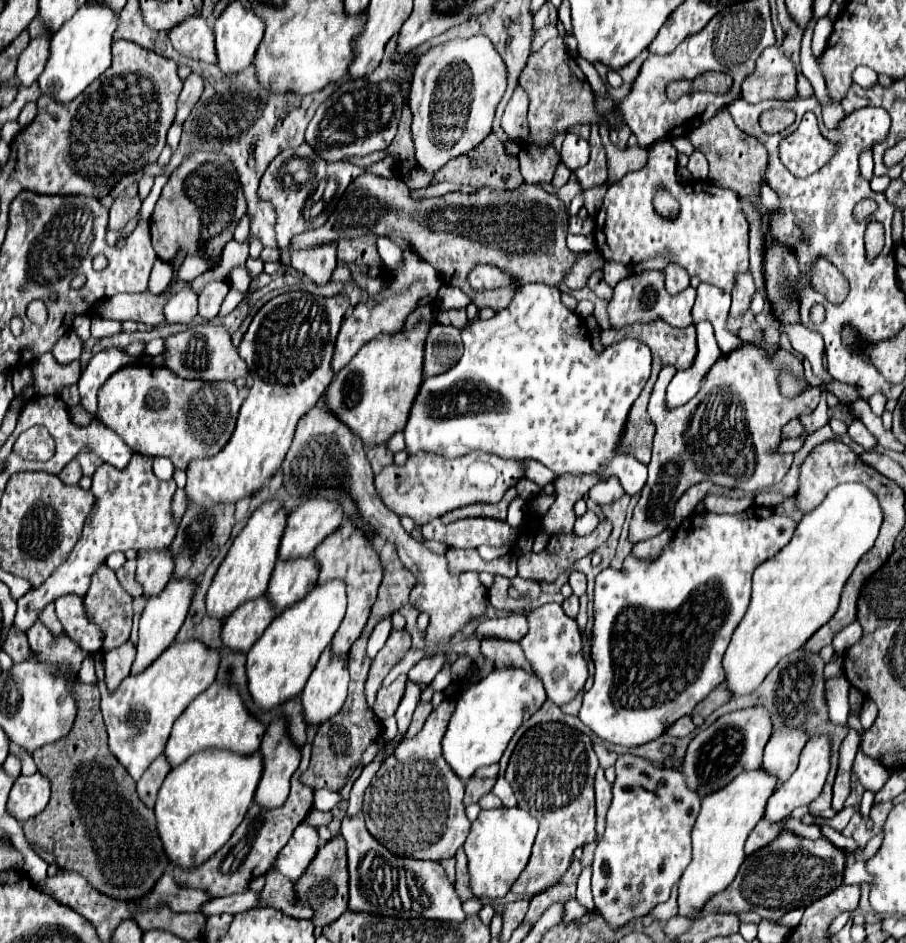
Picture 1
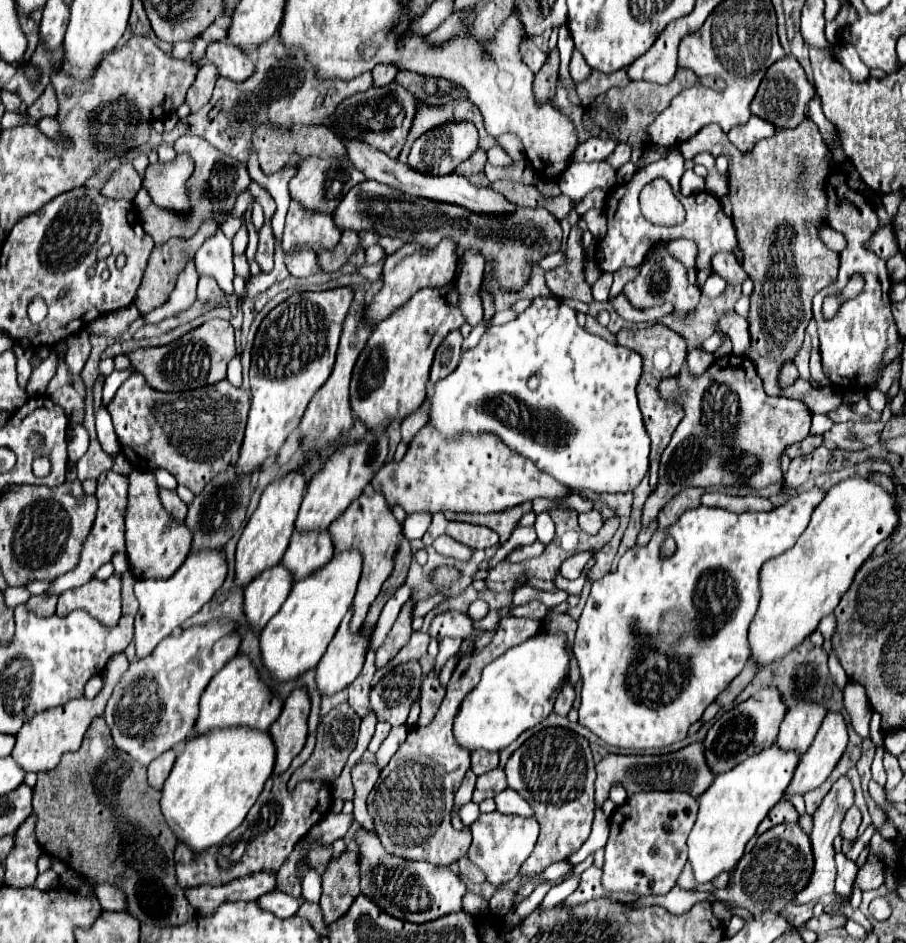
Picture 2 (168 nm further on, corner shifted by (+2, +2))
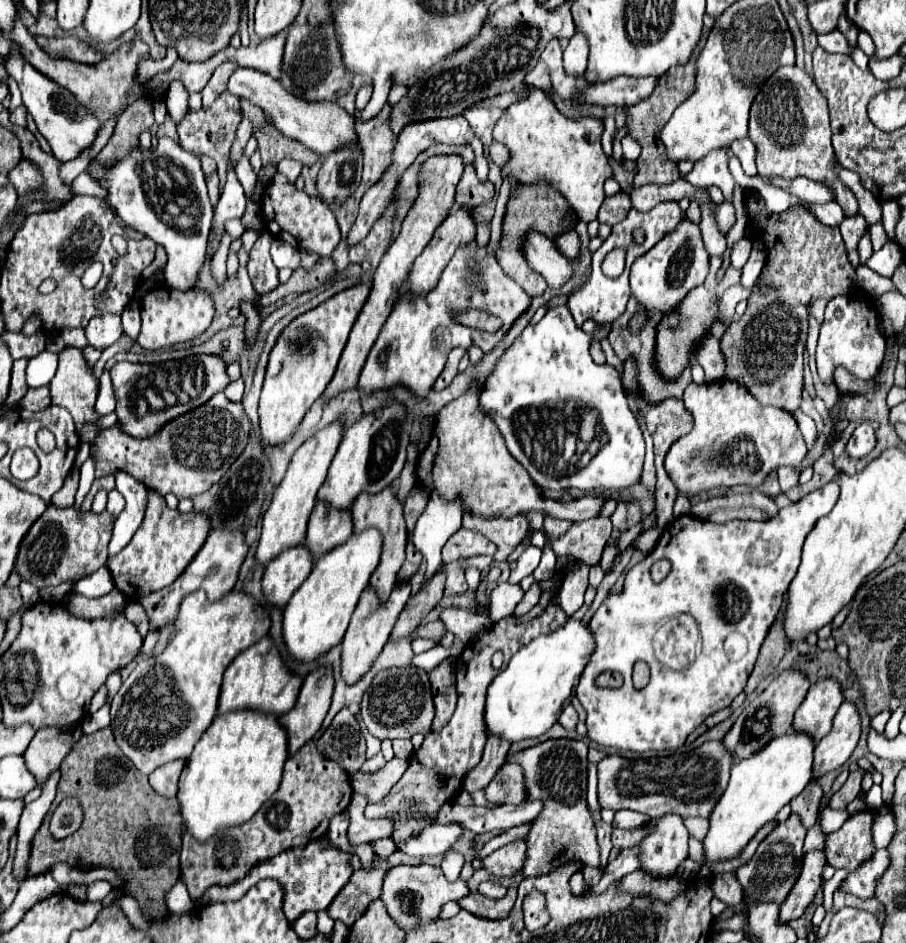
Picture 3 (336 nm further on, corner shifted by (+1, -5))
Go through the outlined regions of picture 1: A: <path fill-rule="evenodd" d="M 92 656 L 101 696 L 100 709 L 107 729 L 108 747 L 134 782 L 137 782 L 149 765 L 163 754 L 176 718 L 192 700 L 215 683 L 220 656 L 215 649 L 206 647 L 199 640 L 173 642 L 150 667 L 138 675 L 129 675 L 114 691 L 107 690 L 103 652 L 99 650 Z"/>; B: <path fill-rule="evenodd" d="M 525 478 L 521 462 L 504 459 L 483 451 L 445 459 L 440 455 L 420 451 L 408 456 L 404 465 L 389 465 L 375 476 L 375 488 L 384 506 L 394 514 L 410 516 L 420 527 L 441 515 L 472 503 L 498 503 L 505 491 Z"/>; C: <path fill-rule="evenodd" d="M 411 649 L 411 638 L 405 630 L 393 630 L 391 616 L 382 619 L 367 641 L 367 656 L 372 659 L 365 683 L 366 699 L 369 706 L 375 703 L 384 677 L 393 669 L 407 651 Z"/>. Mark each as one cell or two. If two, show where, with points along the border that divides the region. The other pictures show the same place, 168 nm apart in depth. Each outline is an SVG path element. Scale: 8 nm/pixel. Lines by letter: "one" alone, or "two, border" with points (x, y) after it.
A: one
B: one
C: two, border (392, 629), (385, 643), (372, 659)

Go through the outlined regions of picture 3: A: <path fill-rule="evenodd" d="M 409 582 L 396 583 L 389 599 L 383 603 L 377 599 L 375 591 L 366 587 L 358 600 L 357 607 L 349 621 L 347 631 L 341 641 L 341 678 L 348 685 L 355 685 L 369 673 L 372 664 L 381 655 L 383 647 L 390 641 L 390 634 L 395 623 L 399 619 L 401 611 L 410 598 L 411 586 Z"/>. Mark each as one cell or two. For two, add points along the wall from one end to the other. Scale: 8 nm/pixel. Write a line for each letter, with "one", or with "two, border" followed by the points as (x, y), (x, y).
A: one

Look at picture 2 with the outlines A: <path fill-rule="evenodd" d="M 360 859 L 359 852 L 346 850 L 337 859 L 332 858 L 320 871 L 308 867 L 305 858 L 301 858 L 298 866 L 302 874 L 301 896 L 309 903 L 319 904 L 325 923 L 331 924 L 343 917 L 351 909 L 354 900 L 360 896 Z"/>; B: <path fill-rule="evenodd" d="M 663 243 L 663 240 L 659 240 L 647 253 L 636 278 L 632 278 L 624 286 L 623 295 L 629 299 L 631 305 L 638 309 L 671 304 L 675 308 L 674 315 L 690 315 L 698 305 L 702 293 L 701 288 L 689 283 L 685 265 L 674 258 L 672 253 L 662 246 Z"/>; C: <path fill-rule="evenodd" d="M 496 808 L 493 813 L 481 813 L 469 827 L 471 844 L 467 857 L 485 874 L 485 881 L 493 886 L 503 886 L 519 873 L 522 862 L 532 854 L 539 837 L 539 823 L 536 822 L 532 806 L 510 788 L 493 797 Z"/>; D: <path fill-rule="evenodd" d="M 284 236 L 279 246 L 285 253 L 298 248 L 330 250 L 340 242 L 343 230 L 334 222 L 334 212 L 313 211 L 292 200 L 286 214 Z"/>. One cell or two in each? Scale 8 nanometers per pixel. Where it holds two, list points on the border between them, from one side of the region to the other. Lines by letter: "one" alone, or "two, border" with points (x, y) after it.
A: two, border (321, 871), (322, 889), (319, 903)
B: one
C: two, border (496, 810), (504, 814), (517, 814), (527, 818), (534, 818)
D: one

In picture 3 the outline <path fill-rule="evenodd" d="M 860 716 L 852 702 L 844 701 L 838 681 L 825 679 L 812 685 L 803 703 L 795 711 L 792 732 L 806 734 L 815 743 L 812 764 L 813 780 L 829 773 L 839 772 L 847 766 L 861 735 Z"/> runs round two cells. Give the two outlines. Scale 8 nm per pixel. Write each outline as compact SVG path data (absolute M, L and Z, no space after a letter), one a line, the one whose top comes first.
M825 679L812 685L795 711L792 732L806 734L815 745L829 734L835 713L844 702L838 681Z
M852 702L841 703L835 713L832 728L815 745L812 764L813 780L847 766L861 735L860 716Z

